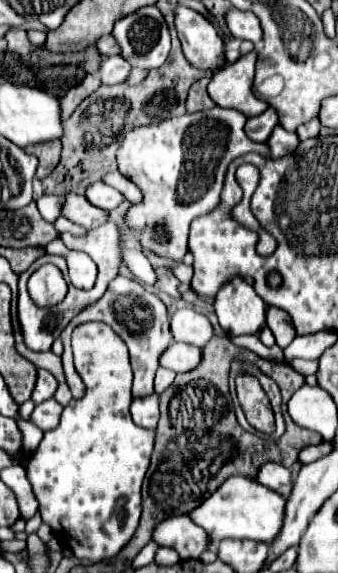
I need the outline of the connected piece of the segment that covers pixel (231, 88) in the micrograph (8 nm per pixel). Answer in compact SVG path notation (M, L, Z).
M251 51L249 55L239 57L233 65L227 65L225 69L213 73L207 93L215 105L223 109L235 109L245 117L257 117L269 107L267 103L257 101L257 97L251 91L255 59L257 53Z

